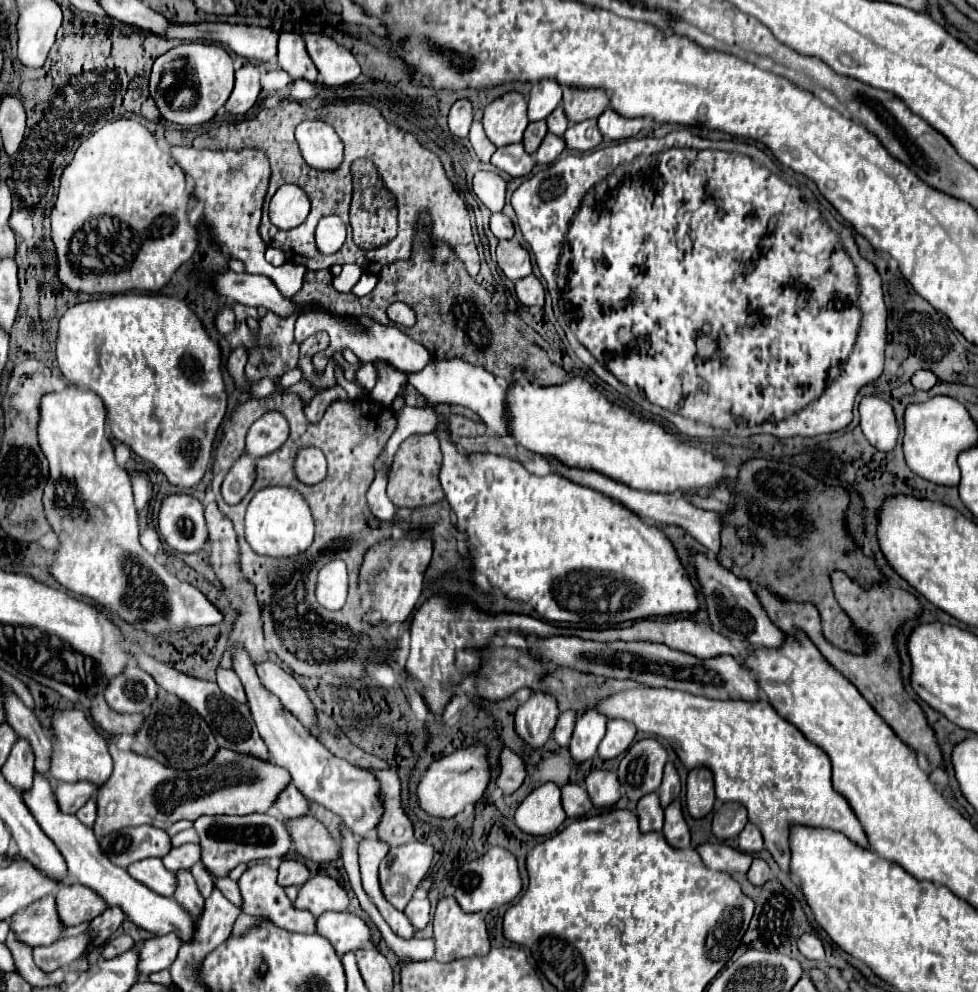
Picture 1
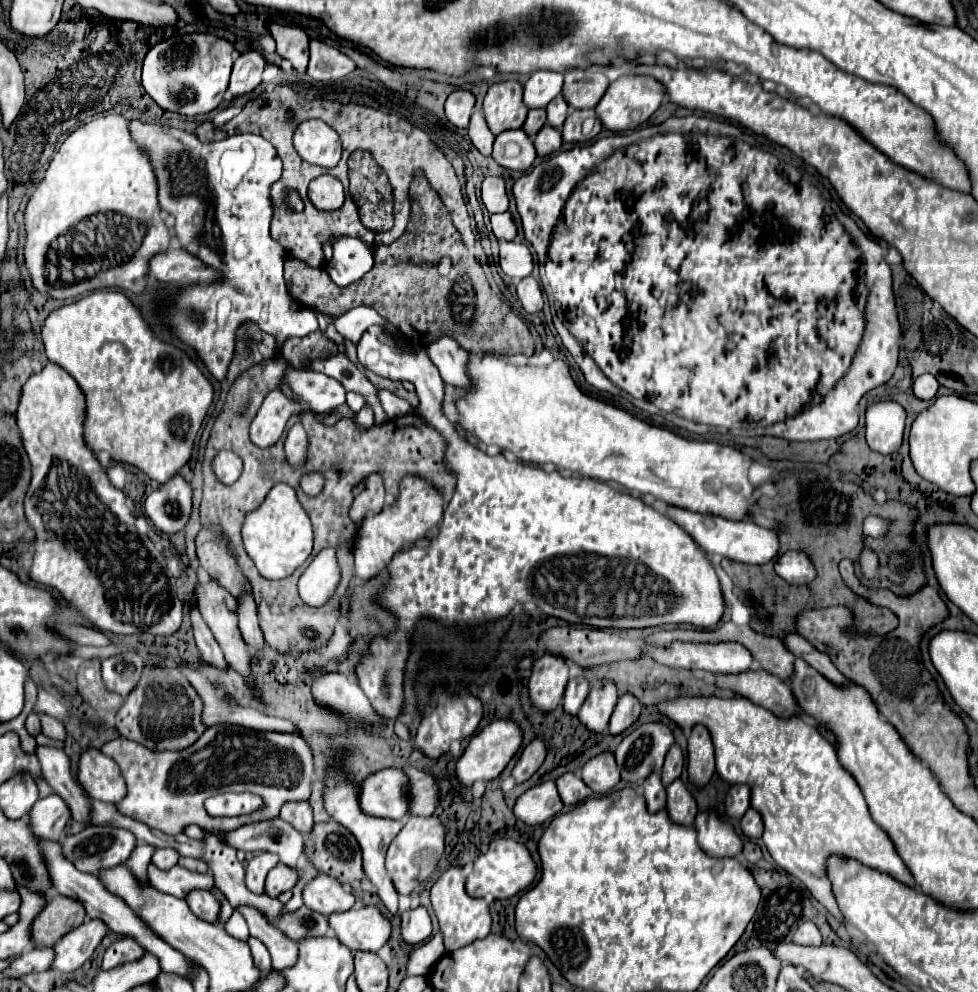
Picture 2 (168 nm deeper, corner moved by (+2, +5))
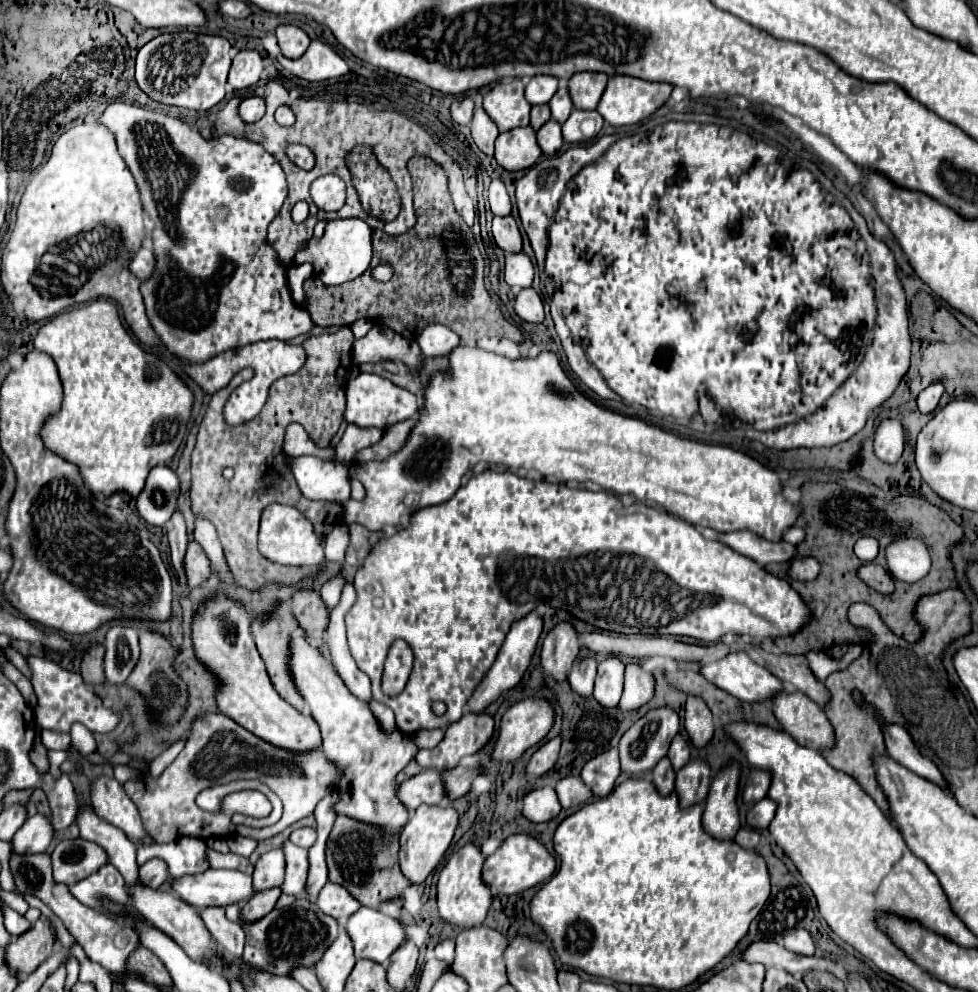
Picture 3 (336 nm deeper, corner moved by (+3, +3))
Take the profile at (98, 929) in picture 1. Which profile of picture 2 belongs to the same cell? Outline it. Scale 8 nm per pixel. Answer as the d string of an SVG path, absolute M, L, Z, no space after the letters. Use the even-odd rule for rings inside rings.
M85 920L79 928L71 930L55 944L55 960L51 964L51 970L73 972L81 968L105 934L107 926L101 920Z

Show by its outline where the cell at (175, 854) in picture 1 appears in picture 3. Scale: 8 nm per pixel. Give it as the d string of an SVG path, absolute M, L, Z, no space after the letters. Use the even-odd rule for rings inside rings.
M152 858L140 866L140 880L150 888L160 888L168 878L168 864L160 858Z

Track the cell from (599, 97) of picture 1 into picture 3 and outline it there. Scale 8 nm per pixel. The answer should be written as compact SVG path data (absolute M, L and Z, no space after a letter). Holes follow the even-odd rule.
M578 72L568 80L568 90L574 108L596 110L602 92L606 88L608 76L602 72Z

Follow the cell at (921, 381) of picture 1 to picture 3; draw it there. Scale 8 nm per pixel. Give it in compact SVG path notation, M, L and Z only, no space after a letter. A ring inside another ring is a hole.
M934 382L928 388L924 388L918 394L918 408L920 408L920 412L924 412L924 414L932 412L938 406L938 400L940 400L942 392L944 392L944 386L940 382Z

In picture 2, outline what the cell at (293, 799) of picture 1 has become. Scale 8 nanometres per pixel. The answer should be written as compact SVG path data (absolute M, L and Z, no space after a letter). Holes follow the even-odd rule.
M287 802L281 808L281 818L305 836L313 830L313 824L315 824L309 802Z

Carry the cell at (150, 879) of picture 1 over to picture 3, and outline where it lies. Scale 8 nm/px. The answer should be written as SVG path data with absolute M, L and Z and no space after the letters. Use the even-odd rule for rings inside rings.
M206 870L180 876L170 882L172 890L194 908L228 906L252 896L252 876L238 870Z

